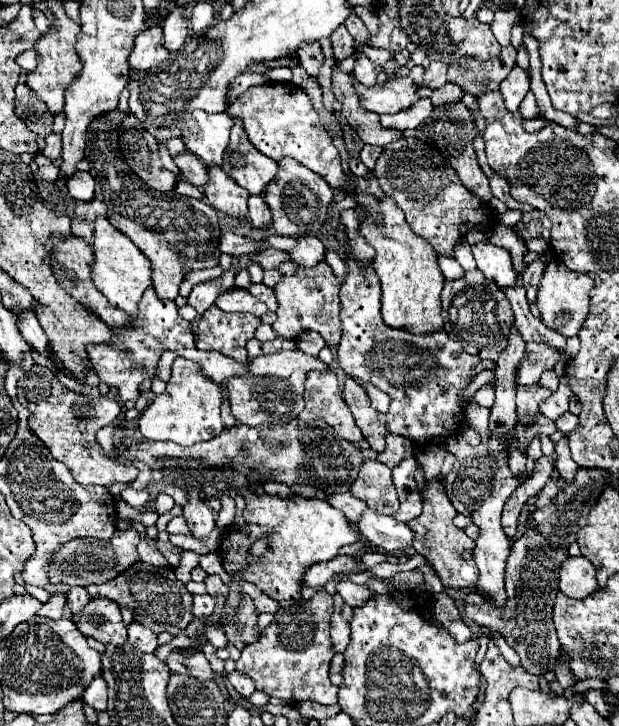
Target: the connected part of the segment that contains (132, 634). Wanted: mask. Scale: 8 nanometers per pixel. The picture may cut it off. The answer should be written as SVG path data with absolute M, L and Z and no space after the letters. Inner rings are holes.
M133 620L129 626L129 642L139 650L139 652L155 652L157 648L157 636L145 628L143 624L139 624L137 620Z

